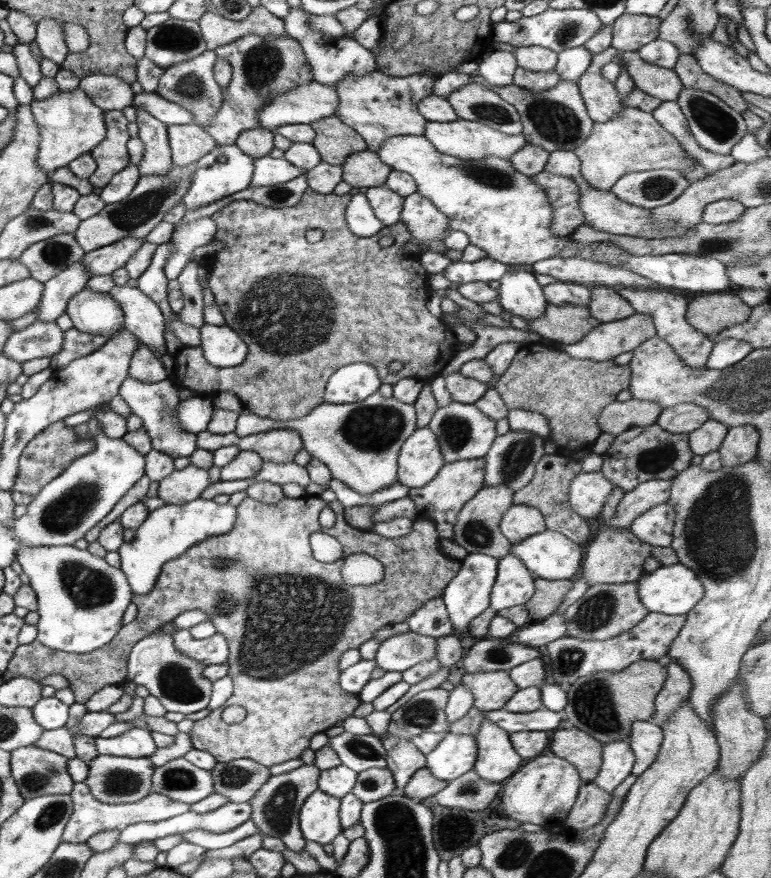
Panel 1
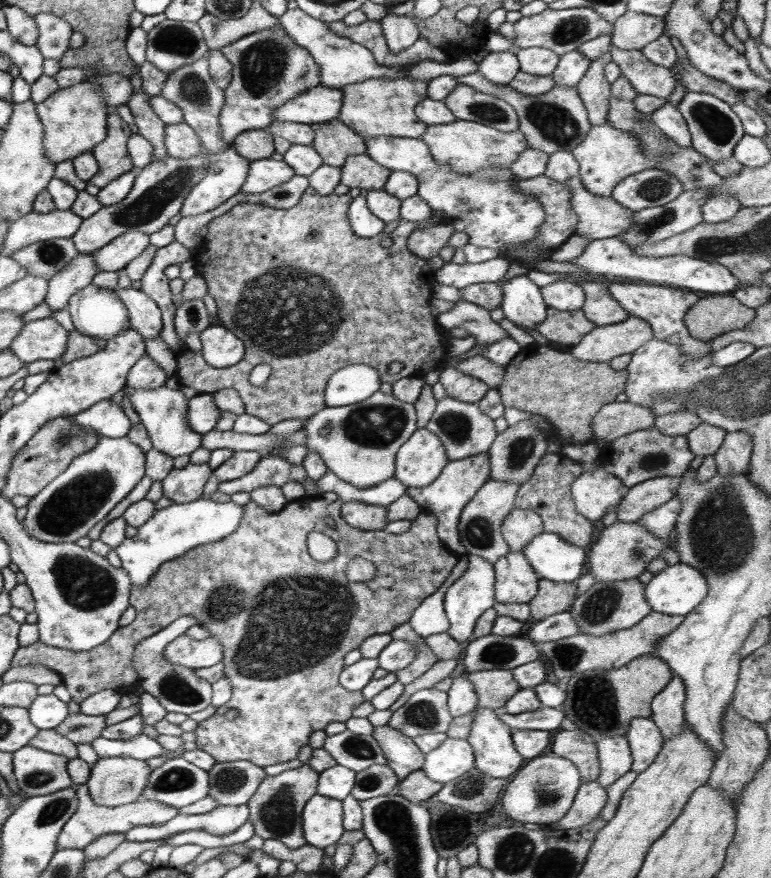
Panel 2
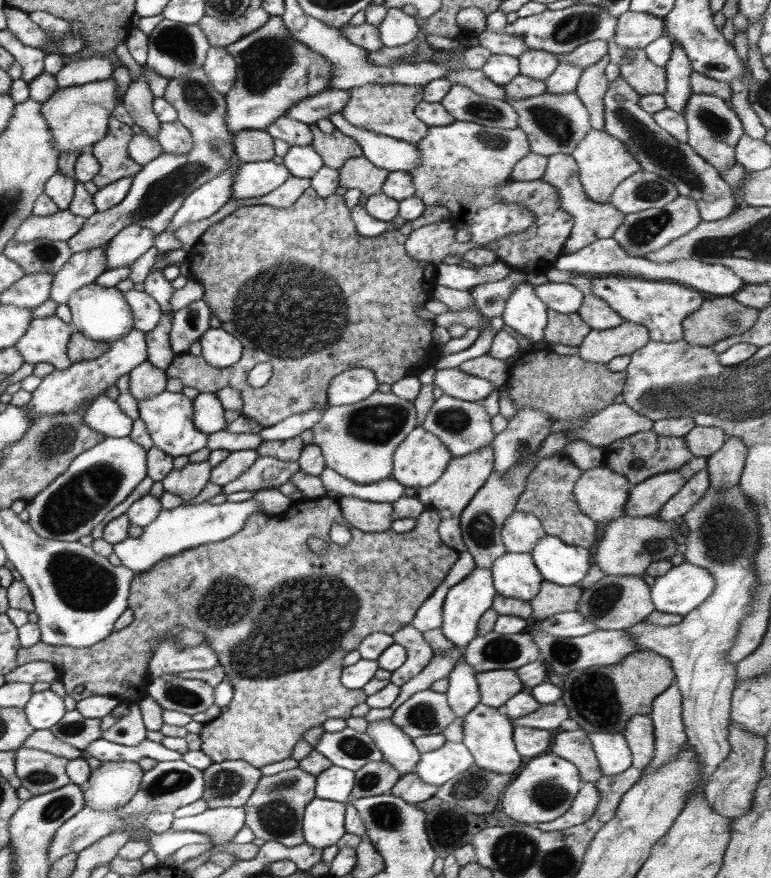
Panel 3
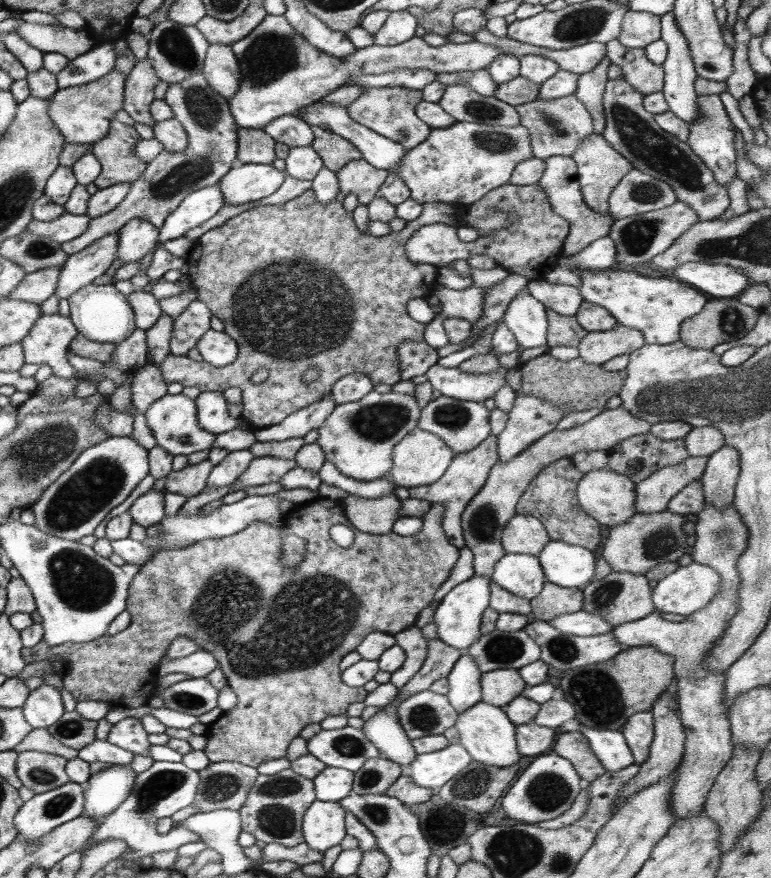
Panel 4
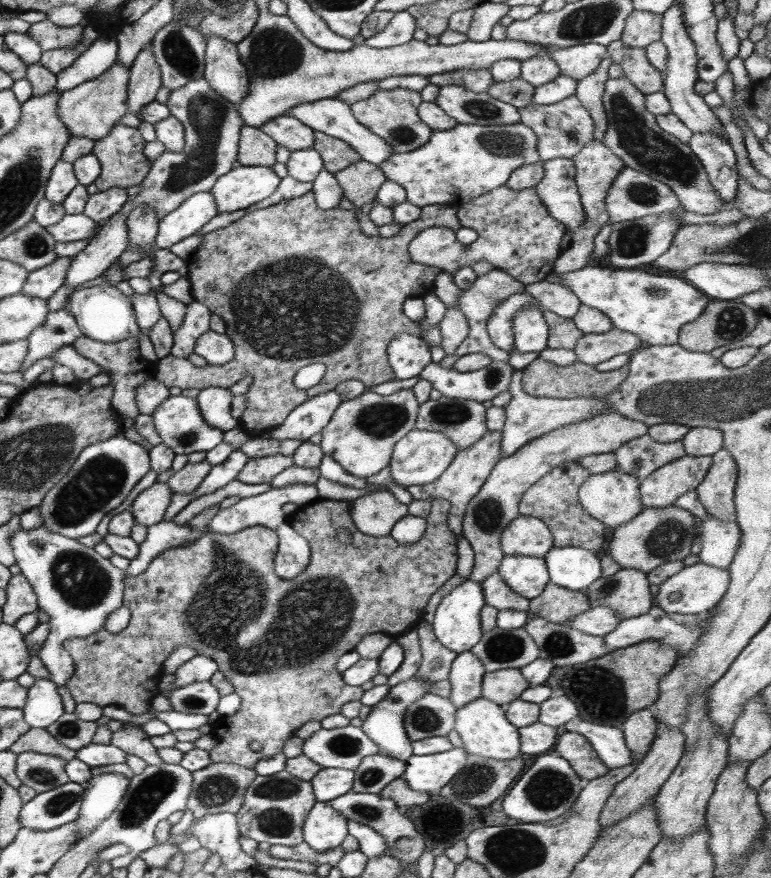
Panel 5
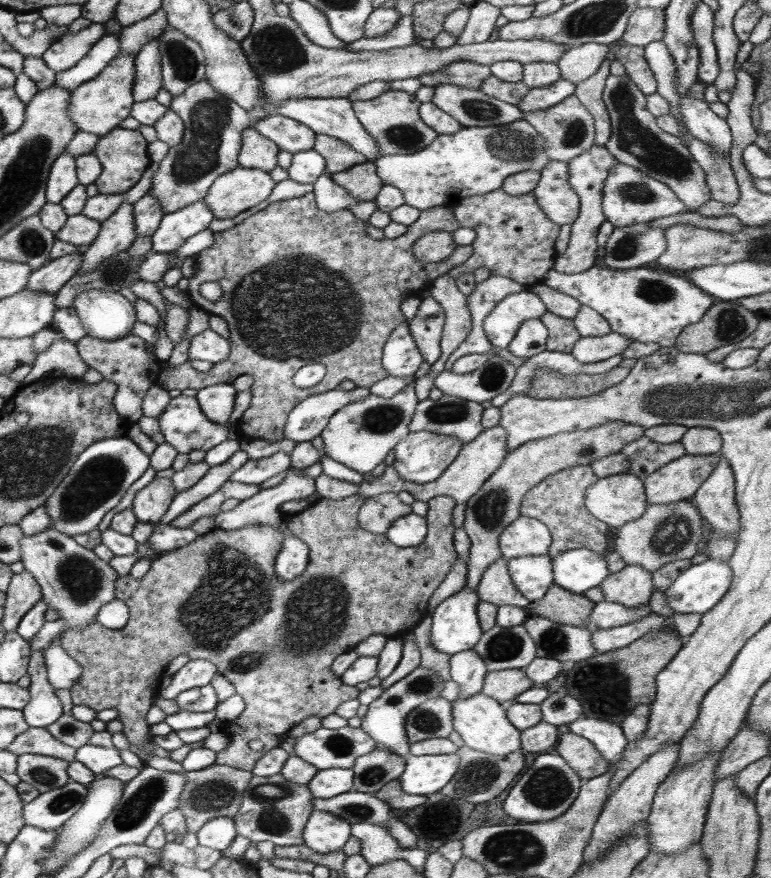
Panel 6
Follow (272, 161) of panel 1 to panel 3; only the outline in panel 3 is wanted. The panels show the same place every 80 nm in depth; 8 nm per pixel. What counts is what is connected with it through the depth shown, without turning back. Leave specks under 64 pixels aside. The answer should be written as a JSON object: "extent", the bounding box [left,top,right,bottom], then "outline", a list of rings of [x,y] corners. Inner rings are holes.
{"extent":[233,160,290,198],"outline":[[[263,160],[262,162],[242,163],[233,176],[233,198],[264,196],[276,190],[290,176],[282,162]]]}

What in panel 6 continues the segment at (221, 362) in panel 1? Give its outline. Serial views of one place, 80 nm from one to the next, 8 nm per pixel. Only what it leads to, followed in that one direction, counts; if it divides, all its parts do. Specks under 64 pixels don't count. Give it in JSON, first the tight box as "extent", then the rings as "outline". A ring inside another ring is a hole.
{"extent":[188,329,231,364],"outline":[[[211,329],[192,338],[188,349],[189,360],[206,360],[216,364],[226,360],[231,351],[231,342]]]}

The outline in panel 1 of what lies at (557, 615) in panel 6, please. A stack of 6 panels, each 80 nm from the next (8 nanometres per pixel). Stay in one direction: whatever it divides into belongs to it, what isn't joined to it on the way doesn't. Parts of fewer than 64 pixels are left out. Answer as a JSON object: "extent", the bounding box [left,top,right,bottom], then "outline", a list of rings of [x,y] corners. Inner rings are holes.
{"extent":[523,577,575,622],"outline":[[[535,577],[535,591],[523,605],[533,622],[548,618],[563,603],[575,582],[570,580],[546,580]]]}

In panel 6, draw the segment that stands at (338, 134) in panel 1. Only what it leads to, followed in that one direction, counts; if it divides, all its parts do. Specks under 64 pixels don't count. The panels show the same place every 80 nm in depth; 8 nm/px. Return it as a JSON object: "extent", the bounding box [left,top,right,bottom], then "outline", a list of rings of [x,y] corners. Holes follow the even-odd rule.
{"extent":[313,134,367,172],"outline":[[[317,134],[313,149],[326,159],[326,172],[342,172],[355,164],[364,164],[367,158],[348,143],[333,136]]]}

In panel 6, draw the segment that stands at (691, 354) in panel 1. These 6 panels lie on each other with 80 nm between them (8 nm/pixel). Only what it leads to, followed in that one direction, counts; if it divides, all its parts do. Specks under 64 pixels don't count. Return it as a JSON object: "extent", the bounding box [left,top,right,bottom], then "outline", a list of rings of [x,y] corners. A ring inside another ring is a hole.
{"extent":[542,266,716,347],"outline":[[[592,266],[584,272],[570,275],[551,269],[542,284],[576,298],[581,305],[598,312],[608,321],[612,331],[632,341],[659,344],[661,347],[674,346],[682,329],[700,322],[708,308],[716,302],[682,276],[660,274],[645,267],[615,270]]]}

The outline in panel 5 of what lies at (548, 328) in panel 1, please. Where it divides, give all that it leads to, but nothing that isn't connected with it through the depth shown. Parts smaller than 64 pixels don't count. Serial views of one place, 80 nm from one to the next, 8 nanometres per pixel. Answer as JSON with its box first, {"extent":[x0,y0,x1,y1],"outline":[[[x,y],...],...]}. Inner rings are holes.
{"extent":[542,309,585,350],"outline":[[[543,309],[542,315],[544,315],[544,321],[549,327],[547,347],[574,350],[577,340],[585,334],[576,328],[573,319],[563,318],[545,309]]]}

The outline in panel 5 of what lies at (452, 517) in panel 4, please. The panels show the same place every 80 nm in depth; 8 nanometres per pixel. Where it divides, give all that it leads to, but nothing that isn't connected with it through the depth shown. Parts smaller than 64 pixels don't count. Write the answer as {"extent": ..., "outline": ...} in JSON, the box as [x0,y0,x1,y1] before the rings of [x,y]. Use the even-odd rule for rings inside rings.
{"extent":[406,431,503,540],"outline":[[[486,431],[480,440],[477,440],[471,447],[460,449],[456,453],[455,459],[452,460],[452,464],[449,464],[448,468],[434,482],[406,487],[414,500],[431,502],[433,498],[437,498],[450,501],[451,507],[446,526],[452,530],[452,534],[457,540],[463,536],[462,522],[468,503],[473,496],[476,496],[496,463],[503,457],[501,452],[502,437],[502,431]]]}

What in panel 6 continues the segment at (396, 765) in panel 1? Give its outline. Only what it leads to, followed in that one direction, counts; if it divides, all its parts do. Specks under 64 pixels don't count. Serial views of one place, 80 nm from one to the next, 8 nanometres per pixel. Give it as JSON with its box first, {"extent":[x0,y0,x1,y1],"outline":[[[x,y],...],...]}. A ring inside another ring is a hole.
{"extent":[361,665,444,759],"outline":[[[418,665],[408,676],[397,683],[392,684],[382,691],[382,694],[367,706],[367,713],[362,718],[361,728],[379,746],[382,746],[400,758],[406,759],[410,756],[410,743],[408,743],[405,723],[407,714],[420,706],[429,698],[438,698],[444,686],[444,681],[437,672]]]}

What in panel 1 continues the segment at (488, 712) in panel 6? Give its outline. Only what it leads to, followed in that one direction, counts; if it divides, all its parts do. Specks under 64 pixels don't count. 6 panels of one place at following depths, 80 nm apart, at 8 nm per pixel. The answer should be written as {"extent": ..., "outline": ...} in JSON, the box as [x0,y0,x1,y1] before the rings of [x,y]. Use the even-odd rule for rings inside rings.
{"extent":[473,713,523,783],"outline":[[[484,713],[478,734],[474,736],[478,754],[473,770],[480,778],[503,783],[519,770],[523,759],[514,751],[508,736]]]}

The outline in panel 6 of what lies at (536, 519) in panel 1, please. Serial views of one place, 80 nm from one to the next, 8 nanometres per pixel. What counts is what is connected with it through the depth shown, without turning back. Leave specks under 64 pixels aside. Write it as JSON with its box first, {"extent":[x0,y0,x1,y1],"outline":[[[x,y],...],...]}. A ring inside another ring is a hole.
{"extent":[499,515,552,559],"outline":[[[520,515],[500,533],[499,549],[506,559],[547,555],[552,542],[550,530],[536,518]]]}

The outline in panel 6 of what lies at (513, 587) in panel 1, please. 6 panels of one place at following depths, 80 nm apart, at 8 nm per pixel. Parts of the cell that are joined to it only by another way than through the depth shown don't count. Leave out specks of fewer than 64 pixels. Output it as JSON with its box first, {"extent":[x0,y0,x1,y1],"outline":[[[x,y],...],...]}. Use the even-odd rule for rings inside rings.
{"extent":[507,555,554,601],"outline":[[[548,555],[507,559],[514,586],[529,601],[540,600],[554,584],[552,559]]]}

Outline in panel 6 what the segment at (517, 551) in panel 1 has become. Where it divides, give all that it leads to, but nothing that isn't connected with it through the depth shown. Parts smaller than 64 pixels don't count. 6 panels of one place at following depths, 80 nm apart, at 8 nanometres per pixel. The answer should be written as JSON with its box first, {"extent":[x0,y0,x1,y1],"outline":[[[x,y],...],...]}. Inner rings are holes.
{"extent":[551,548,609,594],"outline":[[[589,548],[568,549],[551,559],[554,582],[574,594],[595,590],[609,575],[606,557]]]}

